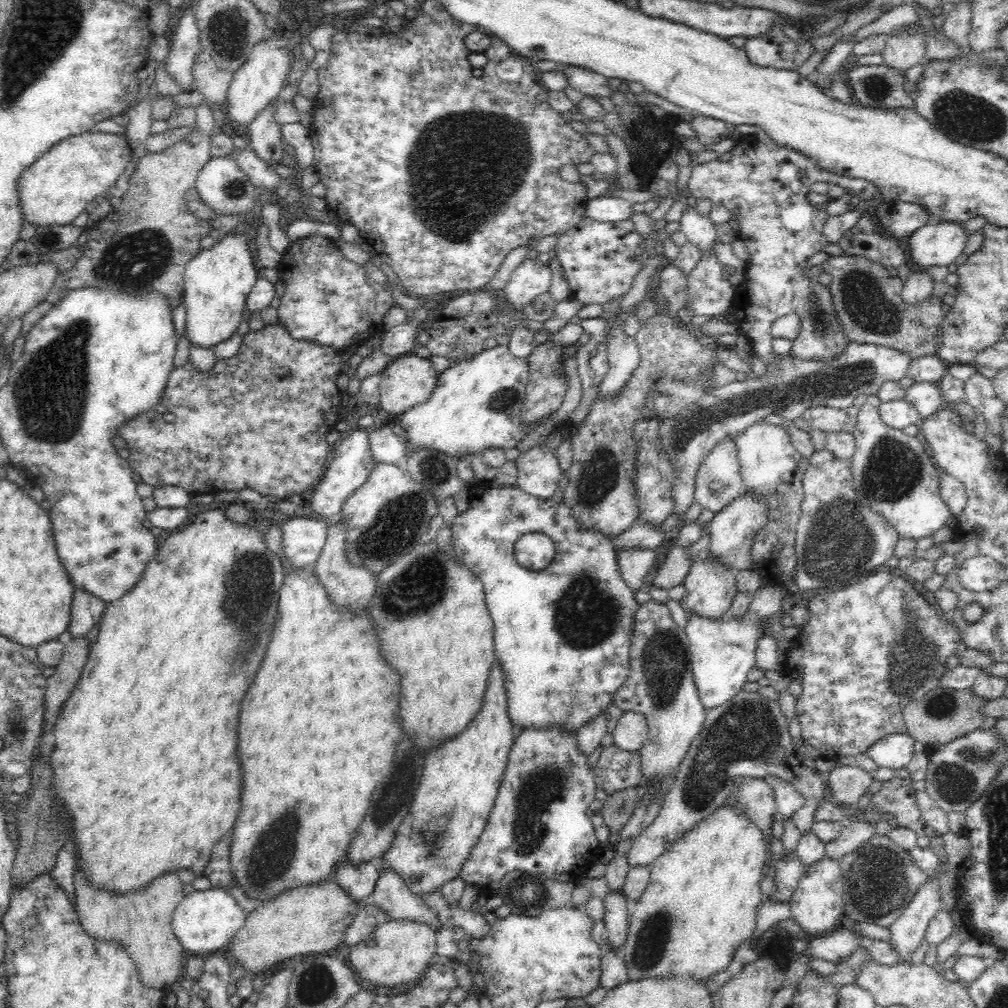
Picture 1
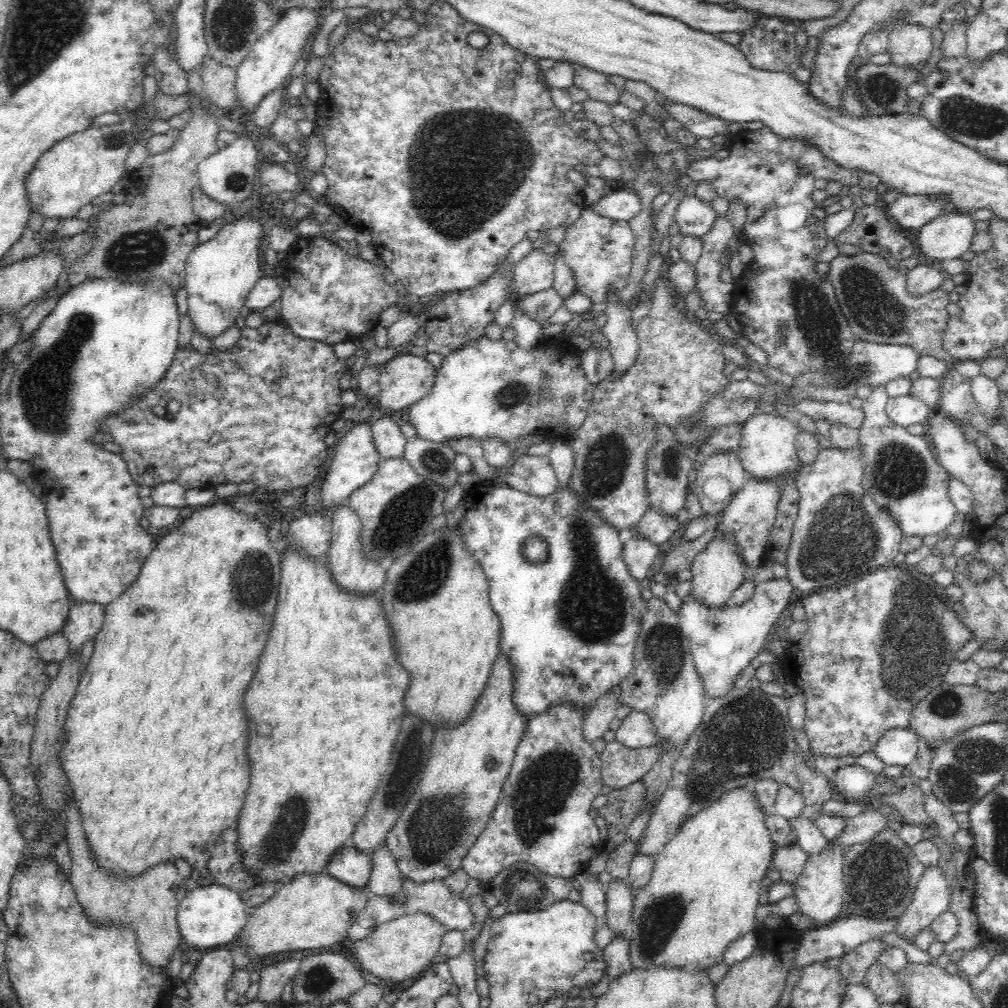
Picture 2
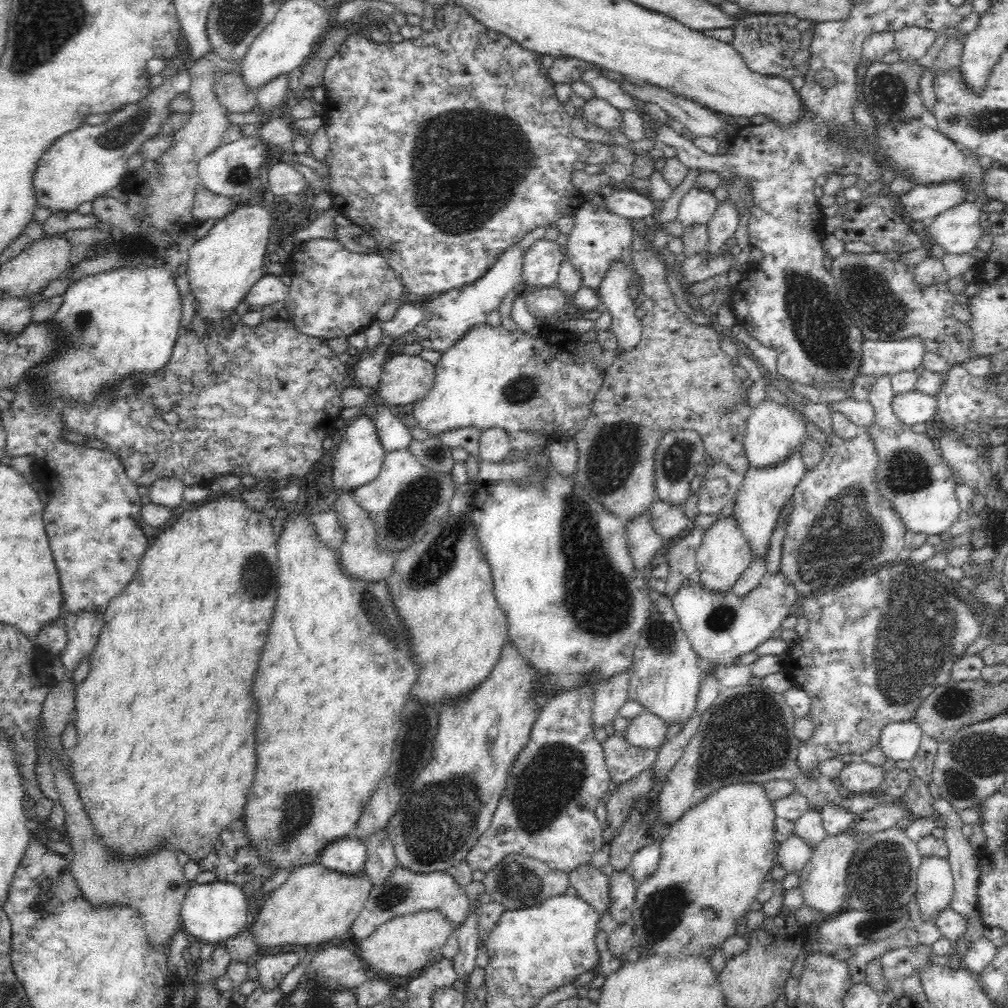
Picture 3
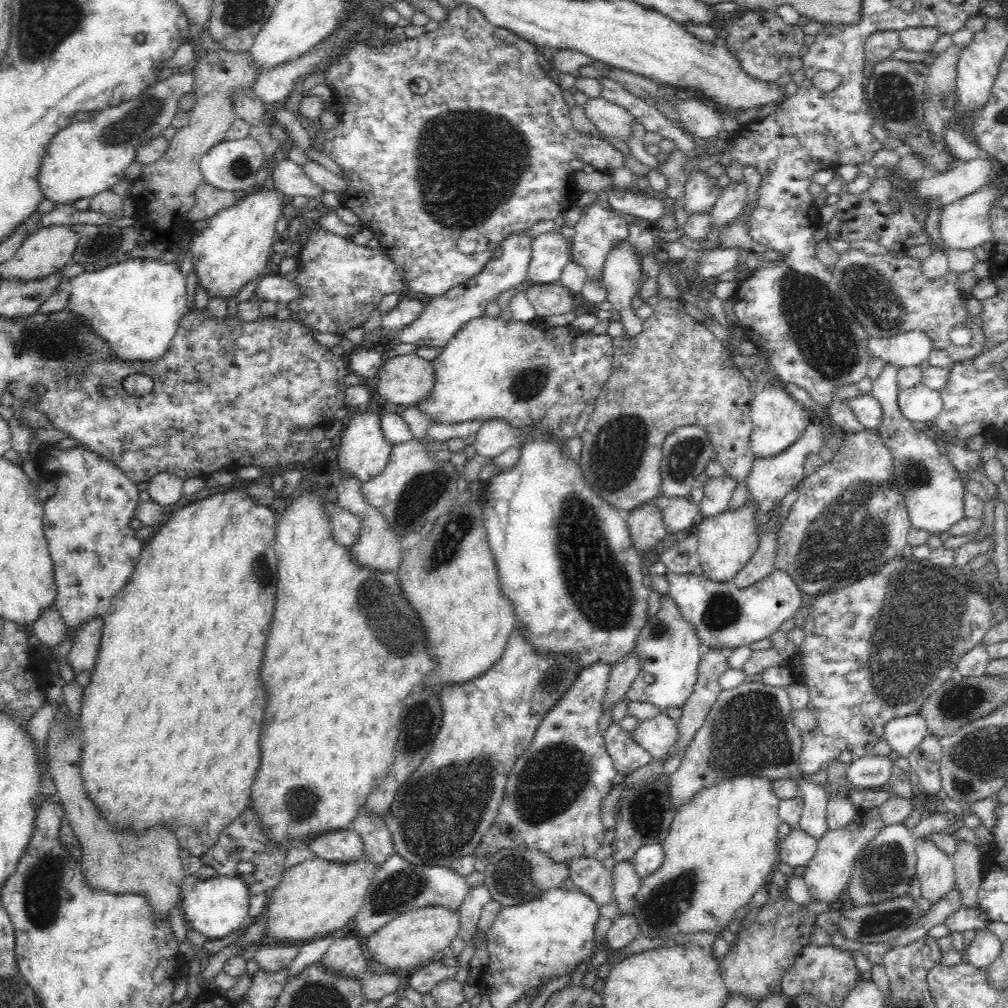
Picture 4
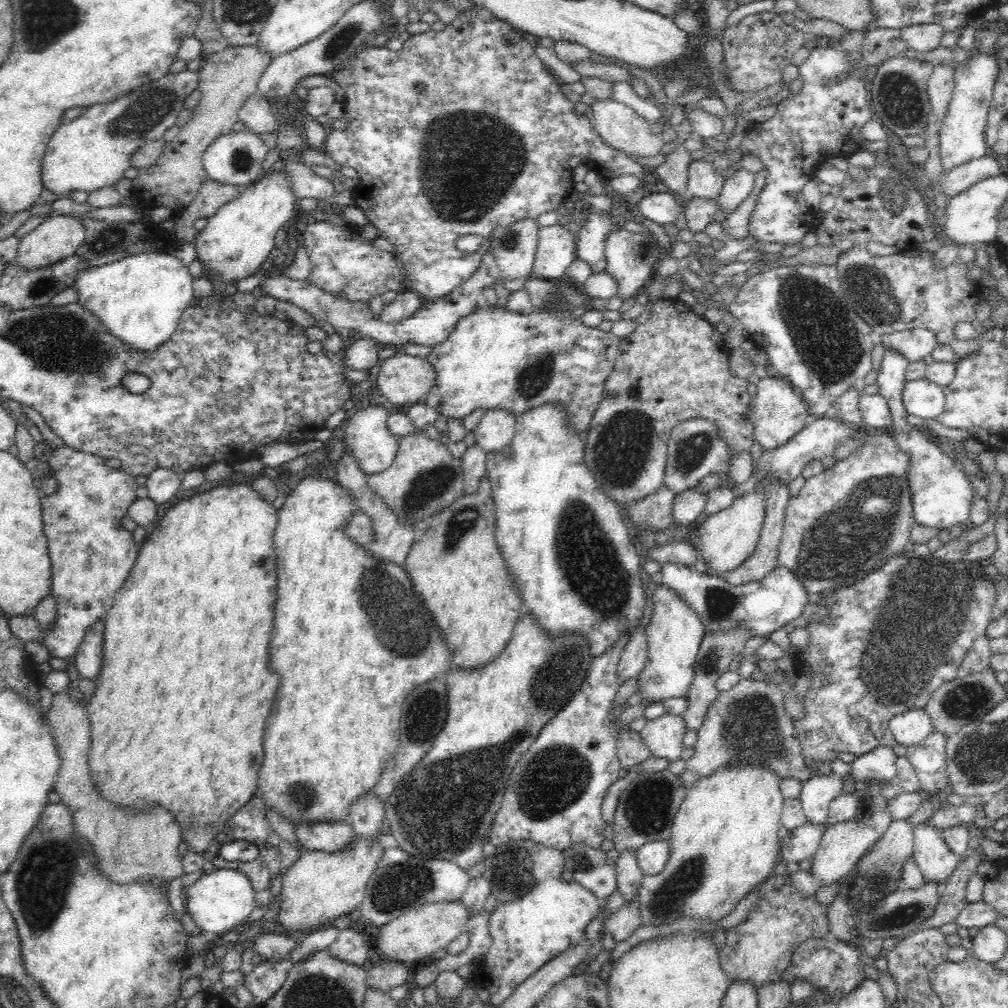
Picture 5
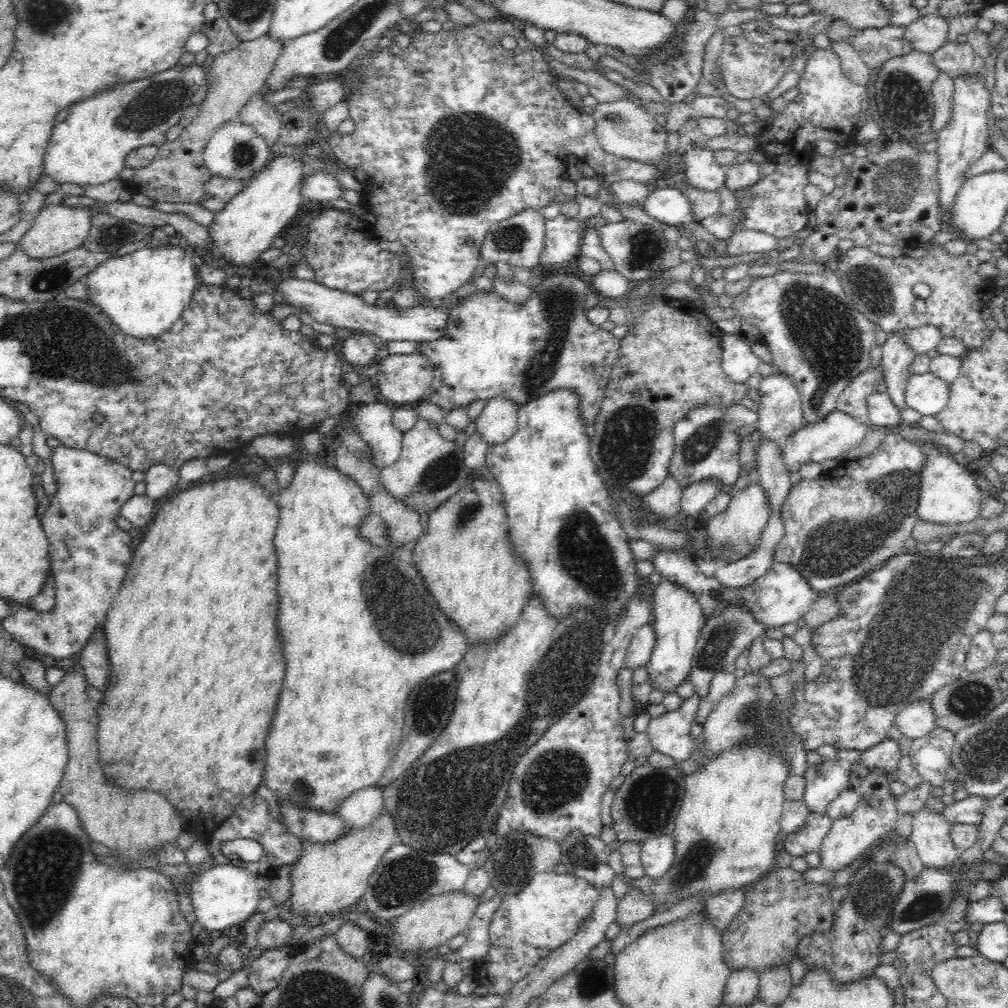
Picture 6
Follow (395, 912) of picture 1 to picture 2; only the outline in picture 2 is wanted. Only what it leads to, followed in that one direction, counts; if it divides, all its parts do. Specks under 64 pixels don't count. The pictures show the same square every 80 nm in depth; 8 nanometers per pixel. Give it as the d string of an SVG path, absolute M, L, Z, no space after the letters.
M386 842L370 852L372 870L368 882L370 894L389 896L392 900L402 900L403 876L396 857L390 852Z

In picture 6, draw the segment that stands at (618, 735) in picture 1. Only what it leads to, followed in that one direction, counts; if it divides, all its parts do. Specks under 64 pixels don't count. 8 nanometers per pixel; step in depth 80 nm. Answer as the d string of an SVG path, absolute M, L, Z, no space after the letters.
M693 693L683 699L676 710L652 717L647 726L647 735L655 751L670 756L677 763L699 756L700 752L695 751L695 746L701 745L701 742L690 735L699 702L699 696Z

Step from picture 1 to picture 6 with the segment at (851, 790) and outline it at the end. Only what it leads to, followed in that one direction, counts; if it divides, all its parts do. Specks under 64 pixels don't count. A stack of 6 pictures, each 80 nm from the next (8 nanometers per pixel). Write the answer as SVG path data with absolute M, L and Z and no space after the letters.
M886 737L879 744L871 746L869 750L864 751L860 762L870 770L880 769L880 771L886 772L886 775L895 777L898 762L900 762L901 758L899 742L891 737Z

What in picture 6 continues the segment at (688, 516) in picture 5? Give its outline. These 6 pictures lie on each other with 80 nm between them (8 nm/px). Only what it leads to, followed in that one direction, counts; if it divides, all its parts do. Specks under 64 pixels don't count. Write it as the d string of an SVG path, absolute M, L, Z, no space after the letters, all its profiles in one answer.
M706 476L698 482L692 482L683 488L681 498L681 512L686 516L696 517L698 512L704 510L705 506L722 493L722 482L719 478Z

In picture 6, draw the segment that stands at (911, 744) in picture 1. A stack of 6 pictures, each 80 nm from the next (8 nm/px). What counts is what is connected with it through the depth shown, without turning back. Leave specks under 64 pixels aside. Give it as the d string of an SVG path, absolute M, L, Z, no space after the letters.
M922 698L922 700L910 702L906 708L900 710L894 722L906 738L914 738L916 741L926 736L937 725L931 699Z

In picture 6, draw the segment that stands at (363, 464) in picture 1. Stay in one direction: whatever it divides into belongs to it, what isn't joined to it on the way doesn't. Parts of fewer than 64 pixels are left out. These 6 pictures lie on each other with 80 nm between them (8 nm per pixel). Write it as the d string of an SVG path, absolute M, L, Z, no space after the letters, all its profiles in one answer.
M376 401L354 412L353 426L372 449L371 461L379 468L392 466L402 450L403 434L394 426L394 405Z

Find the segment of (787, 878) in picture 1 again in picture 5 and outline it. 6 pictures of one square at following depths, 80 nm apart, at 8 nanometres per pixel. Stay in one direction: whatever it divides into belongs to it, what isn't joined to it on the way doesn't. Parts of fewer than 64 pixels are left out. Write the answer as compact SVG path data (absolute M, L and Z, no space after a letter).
M806 821L802 826L793 828L779 840L780 859L800 862L800 860L812 857L828 825L830 825L828 822L812 824Z

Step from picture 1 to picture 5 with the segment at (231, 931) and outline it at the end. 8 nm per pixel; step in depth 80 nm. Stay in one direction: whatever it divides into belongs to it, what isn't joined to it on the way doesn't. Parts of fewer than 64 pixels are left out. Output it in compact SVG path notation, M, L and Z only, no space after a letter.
M215 868L213 871L206 869L199 880L187 887L184 899L184 907L188 908L203 933L228 932L232 927L240 928L248 921L257 904L252 881L243 872L231 868Z

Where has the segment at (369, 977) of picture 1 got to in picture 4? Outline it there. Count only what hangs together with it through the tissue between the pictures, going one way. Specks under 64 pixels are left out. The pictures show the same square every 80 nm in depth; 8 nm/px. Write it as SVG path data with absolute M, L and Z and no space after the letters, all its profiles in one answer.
M422 906L400 913L390 922L373 932L366 940L372 958L390 970L404 970L409 973L427 965L436 952L446 948L459 935L460 913L458 908L445 906Z

